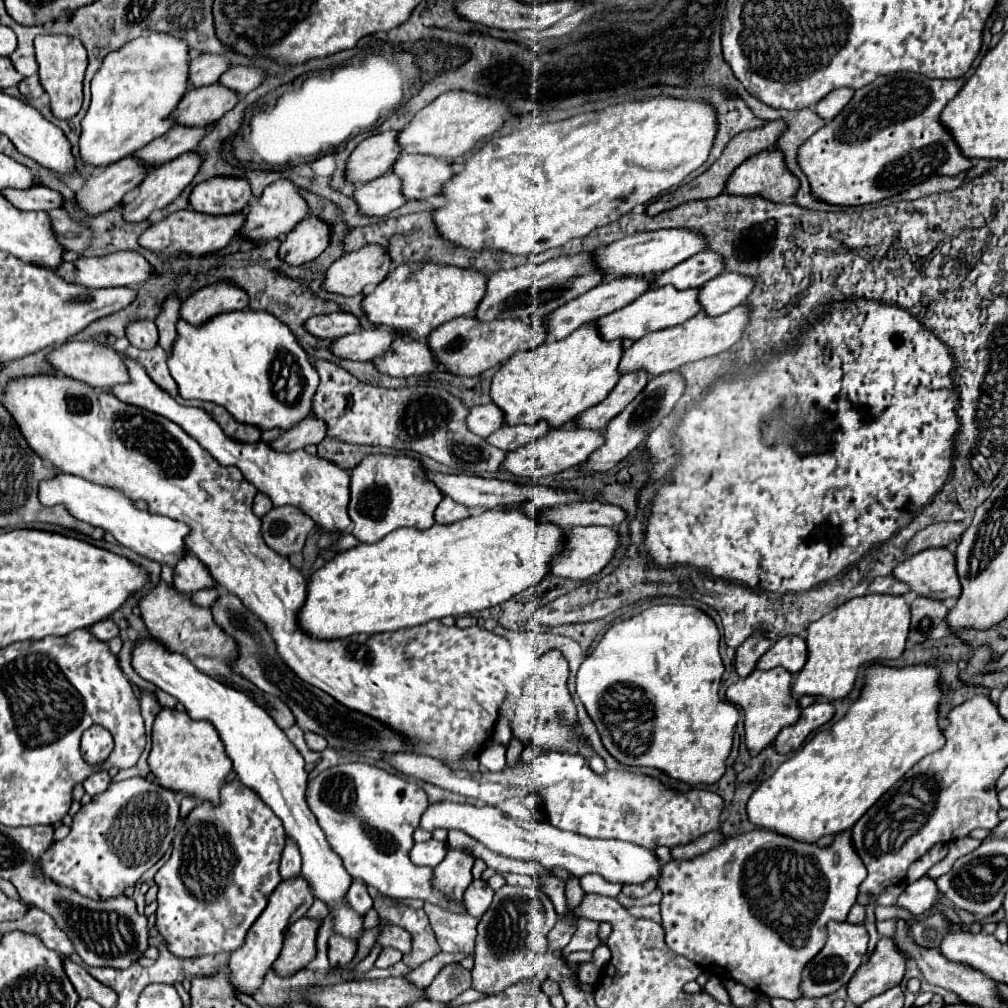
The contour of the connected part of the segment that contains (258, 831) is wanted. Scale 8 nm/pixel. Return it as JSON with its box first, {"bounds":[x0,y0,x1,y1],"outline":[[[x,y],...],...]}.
{"bounds":[154,780,286,958],"outline":[[[238,780],[224,784],[220,790],[220,806],[198,804],[178,824],[172,856],[154,878],[158,884],[156,928],[164,938],[168,952],[178,958],[198,958],[238,950],[244,944],[250,926],[266,908],[270,894],[282,882],[278,864],[284,838],[286,834],[278,816],[254,794],[252,788],[246,788]]]}

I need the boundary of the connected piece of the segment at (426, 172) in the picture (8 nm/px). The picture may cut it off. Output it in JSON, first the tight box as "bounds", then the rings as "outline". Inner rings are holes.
{"bounds":[392,156,454,200],"outline":[[[398,156],[392,172],[402,180],[402,194],[408,200],[438,194],[442,184],[454,176],[448,160],[432,160],[432,156]]]}

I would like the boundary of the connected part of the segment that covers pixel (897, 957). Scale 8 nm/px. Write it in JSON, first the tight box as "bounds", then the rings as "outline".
{"bounds":[848,936,906,1004],"outline":[[[882,936],[872,956],[862,962],[852,980],[848,982],[848,996],[854,1004],[862,1004],[868,998],[898,986],[906,974],[906,956],[900,952],[896,942]]]}

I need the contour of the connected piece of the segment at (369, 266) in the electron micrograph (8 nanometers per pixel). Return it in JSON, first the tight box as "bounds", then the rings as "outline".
{"bounds":[322,248,388,296],"outline":[[[360,248],[360,252],[344,254],[326,270],[322,288],[340,296],[356,296],[366,292],[370,286],[378,286],[386,278],[388,270],[388,260],[384,260],[384,252],[380,252],[380,248]]]}

